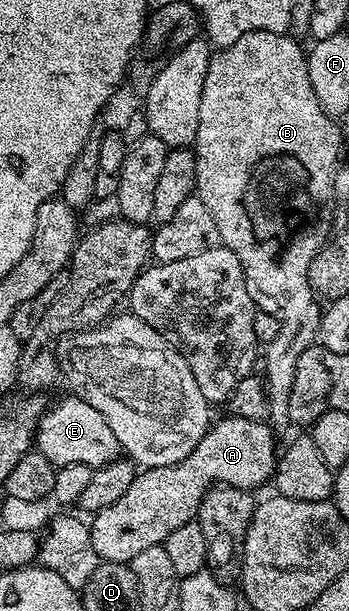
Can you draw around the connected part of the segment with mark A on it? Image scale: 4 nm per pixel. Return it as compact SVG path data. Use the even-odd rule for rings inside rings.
M225 415L222 421L214 420L210 424L203 439L199 439L195 451L191 451L187 459L171 463L167 467L142 468L131 483L131 487L127 487L126 493L118 501L111 503L111 507L92 514L93 526L90 524L87 531L91 535L91 543L98 558L101 561L132 563L135 555L139 555L139 551L147 551L147 547L164 545L167 535L171 535L175 527L183 527L183 523L196 518L203 495L214 485L231 485L250 491L257 491L260 485L268 486L277 469L279 456L279 444L277 445L277 437L273 432L274 426L265 421Z

